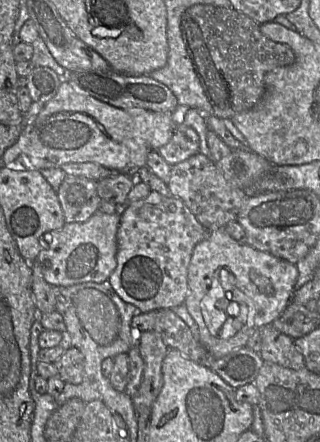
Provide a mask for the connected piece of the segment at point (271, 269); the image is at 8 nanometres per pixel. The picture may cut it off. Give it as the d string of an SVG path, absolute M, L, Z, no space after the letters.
M224 229L208 230L206 238L193 250L188 267L188 293L184 301L198 326L200 342L216 358L245 347L254 329L271 324L291 302L298 275L296 264L237 241Z

